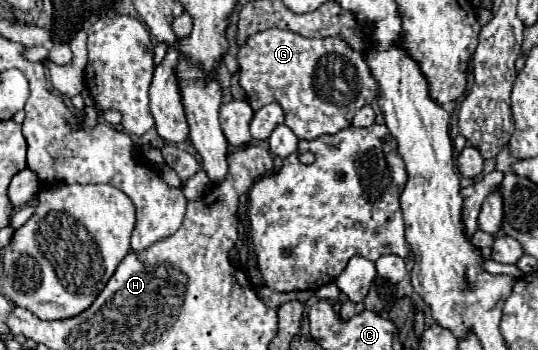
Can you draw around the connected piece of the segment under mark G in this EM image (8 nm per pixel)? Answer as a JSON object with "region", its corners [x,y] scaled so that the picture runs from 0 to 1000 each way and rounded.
{"region":[[[496,83],[467,100],[441,151],[448,197],[448,249],[459,260],[459,289],[470,311],[500,294],[519,294],[530,317],[530,357],[556,397],[589,397],[597,386],[619,386],[652,357],[656,329],[701,277],[701,231],[690,220],[675,157],[641,129],[638,106],[571,111],[533,83]]]}

